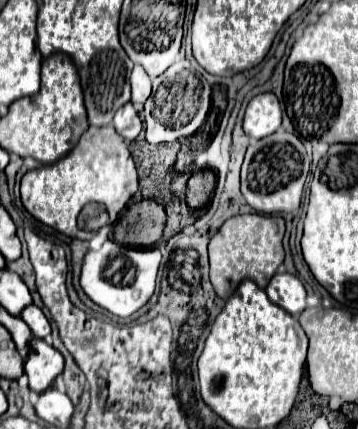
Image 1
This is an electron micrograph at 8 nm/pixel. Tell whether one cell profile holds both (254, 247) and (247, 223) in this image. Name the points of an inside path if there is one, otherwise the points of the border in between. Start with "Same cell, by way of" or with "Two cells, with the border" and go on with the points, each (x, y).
Same cell, by way of (249, 236)

